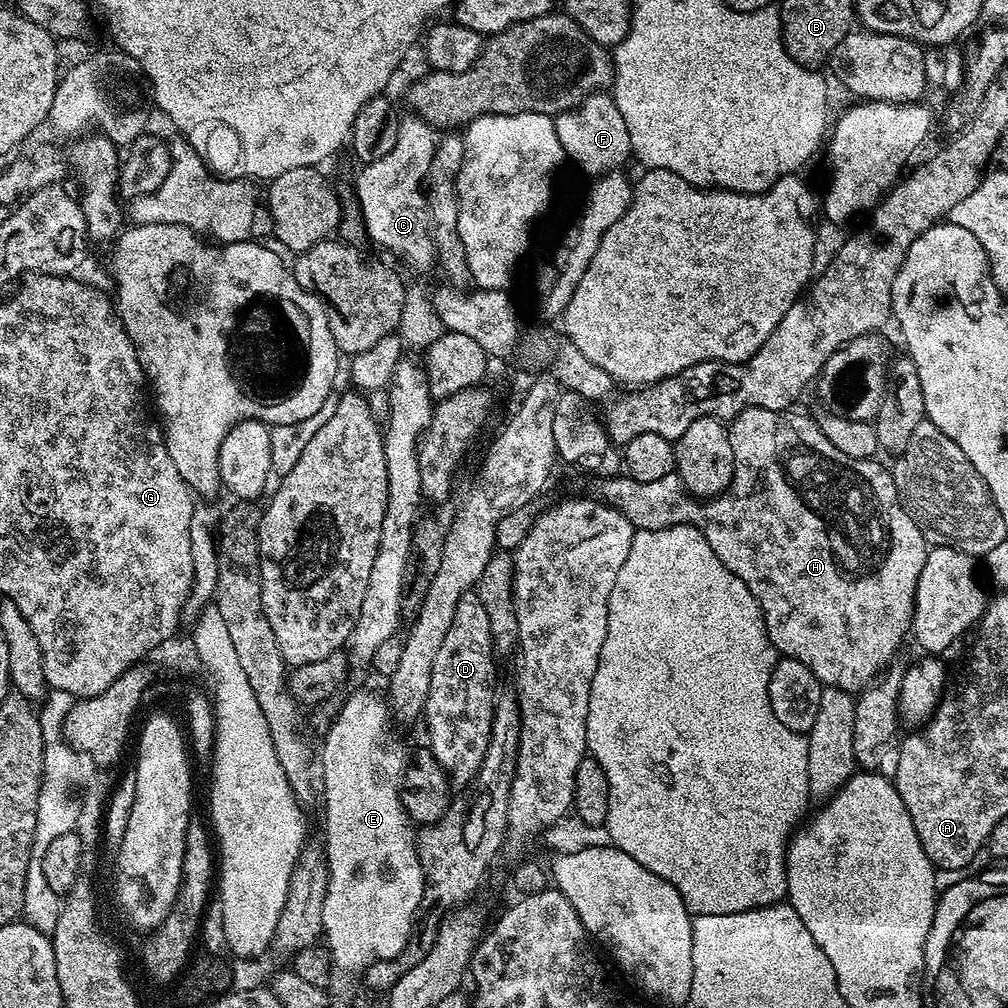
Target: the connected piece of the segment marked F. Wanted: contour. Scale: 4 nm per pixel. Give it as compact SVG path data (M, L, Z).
M607 91L587 96L573 111L562 112L555 117L554 123L565 157L571 163L573 160L588 178L619 169L620 163L626 158L629 159L632 150L630 130L626 130L626 122L622 122L622 114L618 114L616 101Z

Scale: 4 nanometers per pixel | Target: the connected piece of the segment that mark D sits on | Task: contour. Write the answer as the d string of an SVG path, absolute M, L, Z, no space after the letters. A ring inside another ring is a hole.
M466 594L454 610L454 620L430 674L430 690L422 713L428 727L427 747L441 764L449 781L468 784L484 764L492 740L492 658L494 649L490 618L475 594Z

